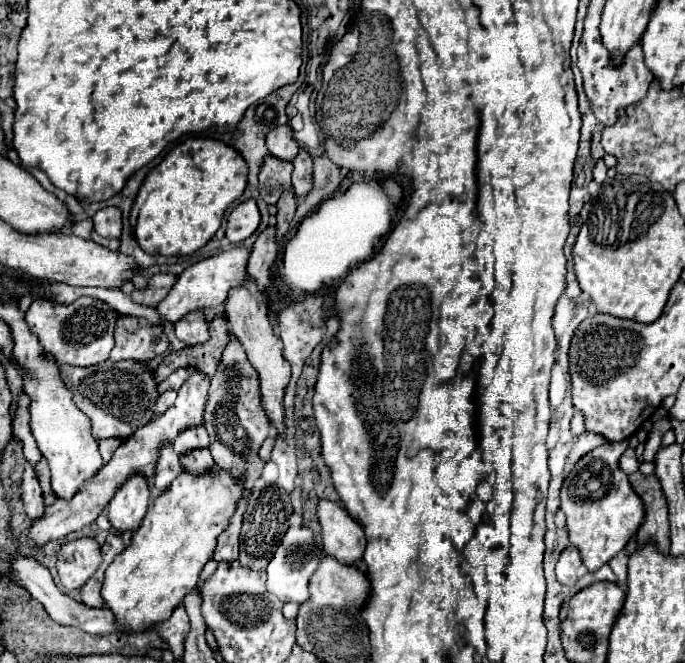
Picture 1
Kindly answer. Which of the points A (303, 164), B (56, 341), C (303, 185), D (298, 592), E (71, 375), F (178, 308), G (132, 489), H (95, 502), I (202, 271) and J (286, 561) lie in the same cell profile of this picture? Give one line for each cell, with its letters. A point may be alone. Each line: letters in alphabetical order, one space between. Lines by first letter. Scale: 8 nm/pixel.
A C
B
D J
E
F I
G
H

